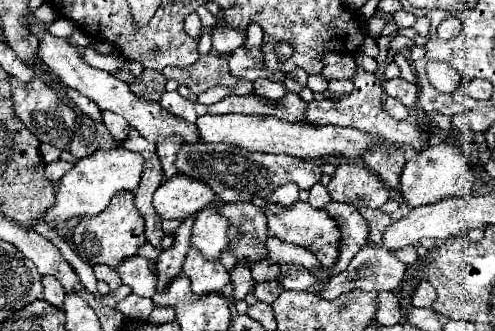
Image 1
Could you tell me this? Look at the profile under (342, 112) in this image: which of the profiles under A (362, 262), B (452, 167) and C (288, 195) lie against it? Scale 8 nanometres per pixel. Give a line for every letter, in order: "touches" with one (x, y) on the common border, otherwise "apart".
A: apart
B: touches (425, 148)
C: apart

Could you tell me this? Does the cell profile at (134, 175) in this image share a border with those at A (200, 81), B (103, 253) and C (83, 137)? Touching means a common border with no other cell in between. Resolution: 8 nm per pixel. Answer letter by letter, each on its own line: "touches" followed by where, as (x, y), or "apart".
A: apart
B: touches (108, 203)
C: touches (98, 150)

